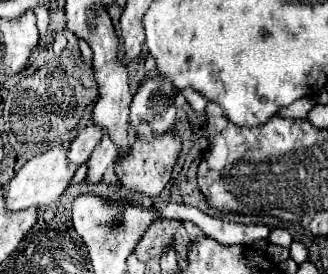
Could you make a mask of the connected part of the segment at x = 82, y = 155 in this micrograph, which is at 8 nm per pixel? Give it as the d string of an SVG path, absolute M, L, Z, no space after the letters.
M90 121L88 127L72 141L72 145L68 149L68 161L78 163L78 165L86 163L90 153L94 151L94 147L100 143L100 139L102 139L102 131L96 129L94 123Z

